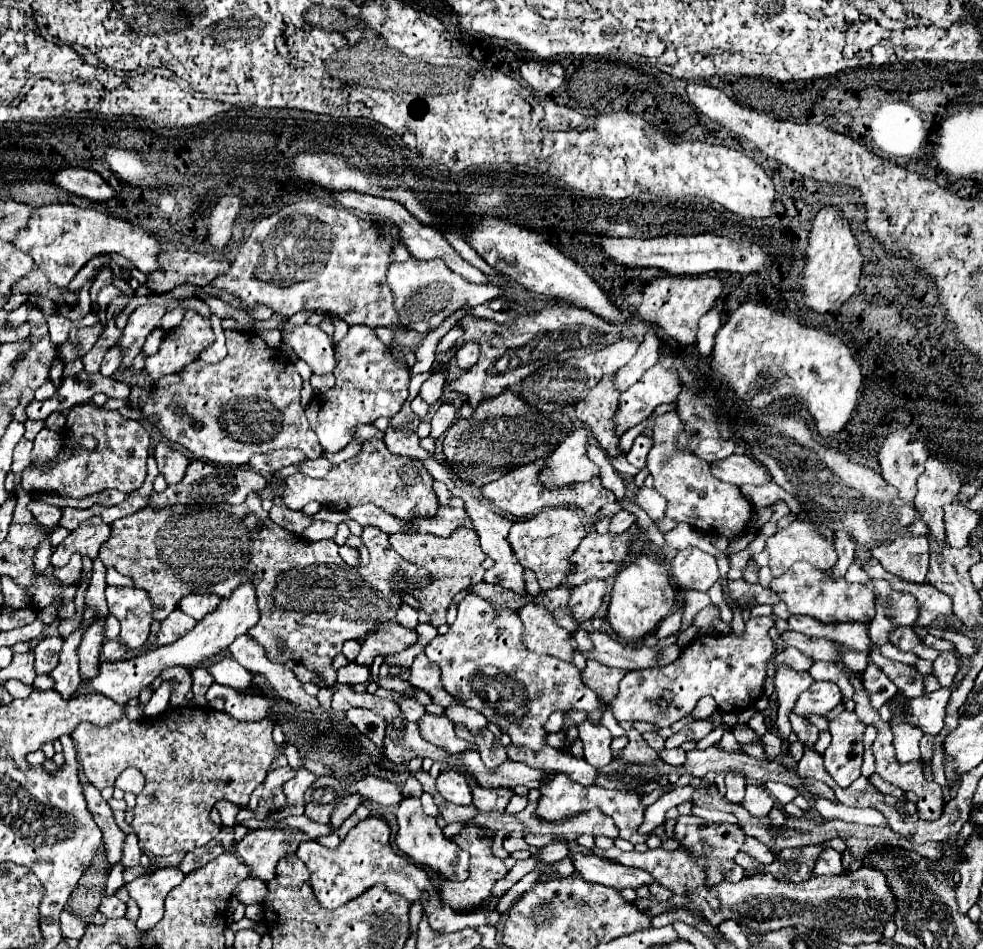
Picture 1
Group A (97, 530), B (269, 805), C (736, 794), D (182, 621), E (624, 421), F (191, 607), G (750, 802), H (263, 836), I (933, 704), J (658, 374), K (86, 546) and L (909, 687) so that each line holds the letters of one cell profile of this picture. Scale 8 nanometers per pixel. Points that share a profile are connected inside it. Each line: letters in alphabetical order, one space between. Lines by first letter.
A K
B
C
D
E J
F
G
H
I
L

